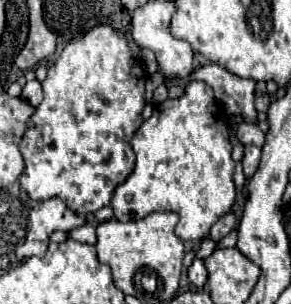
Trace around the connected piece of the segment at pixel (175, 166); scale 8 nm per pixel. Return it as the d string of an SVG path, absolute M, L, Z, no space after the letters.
M189 81L179 99L167 99L157 105L153 115L143 121L131 139L131 147L137 155L133 173L123 185L115 189L111 207L119 221L137 221L153 211L175 211L181 215L181 239L201 241L209 235L213 223L231 209L235 201L235 183L231 159L231 143L227 135L227 115L221 111L213 97L213 89L203 81Z

